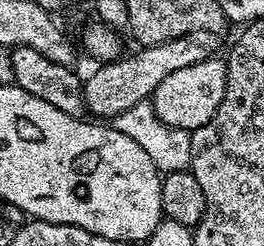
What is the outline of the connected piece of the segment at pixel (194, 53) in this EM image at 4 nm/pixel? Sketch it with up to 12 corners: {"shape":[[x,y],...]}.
{"shape":[[191,37],[96,66],[84,108],[114,117],[207,51]]}

